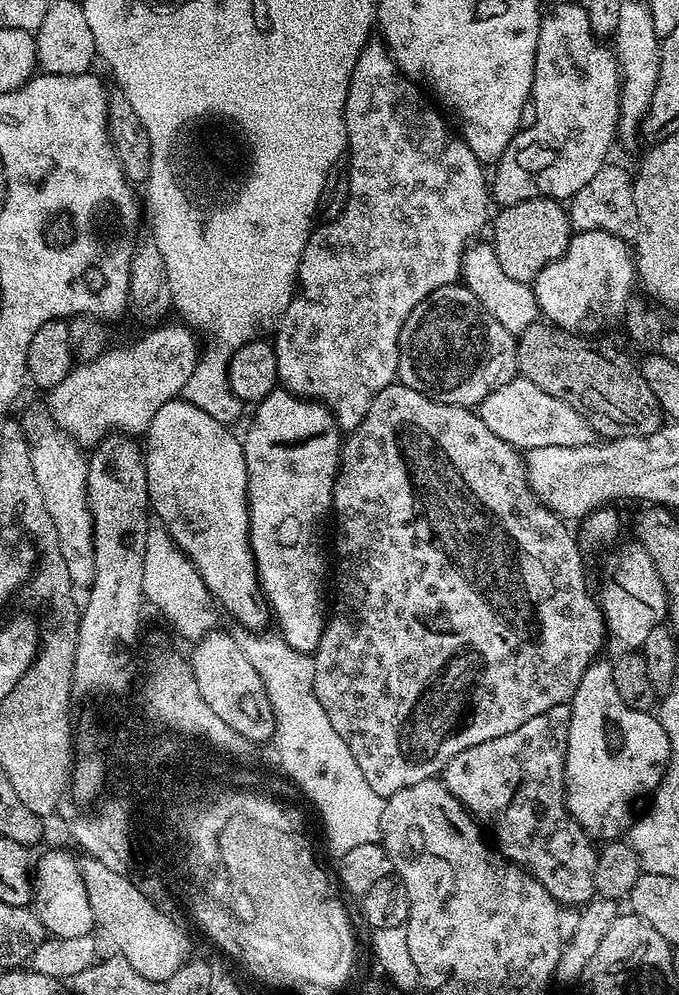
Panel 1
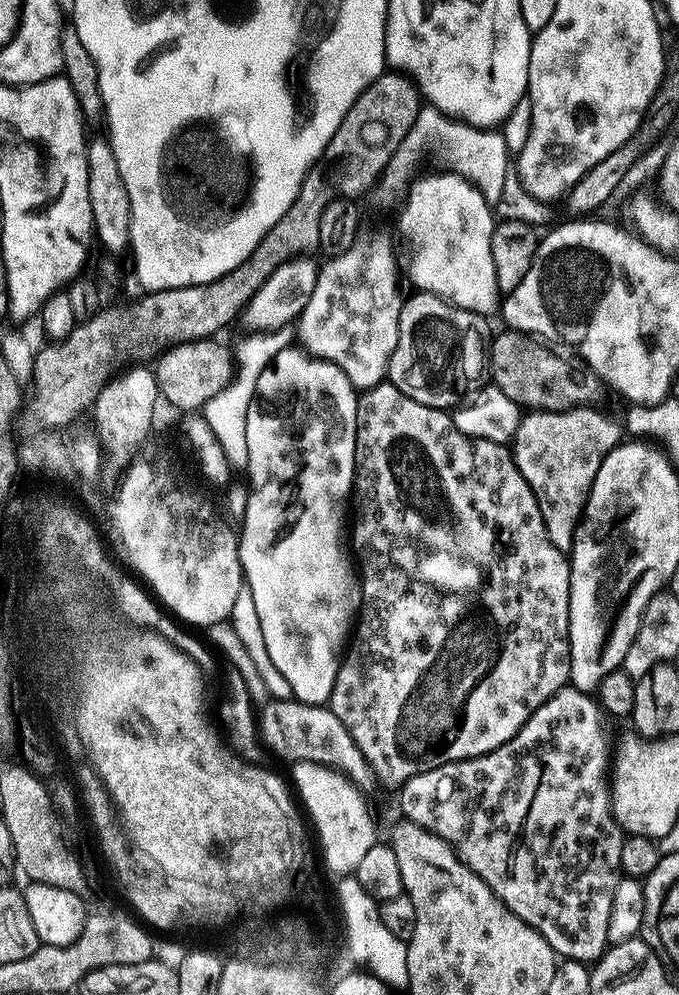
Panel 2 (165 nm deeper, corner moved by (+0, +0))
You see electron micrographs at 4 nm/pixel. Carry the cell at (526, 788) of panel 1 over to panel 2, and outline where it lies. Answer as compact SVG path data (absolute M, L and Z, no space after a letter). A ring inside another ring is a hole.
M565 686L555 692L550 699L539 708L524 724L524 729L510 742L498 746L493 752L475 756L469 760L459 760L438 766L434 770L426 770L414 778L410 778L398 792L400 808L403 815L413 820L418 826L438 834L456 849L456 855L464 864L470 866L482 878L504 905L518 918L538 930L556 951L557 957L566 960L580 960L580 948L584 948L583 959L595 962L604 955L609 947L608 931L610 930L610 914L614 906L614 890L622 878L620 859L626 833L616 817L612 815L612 797L610 795L610 744L604 737L604 724L600 721L602 708L589 693L580 692L577 688Z

